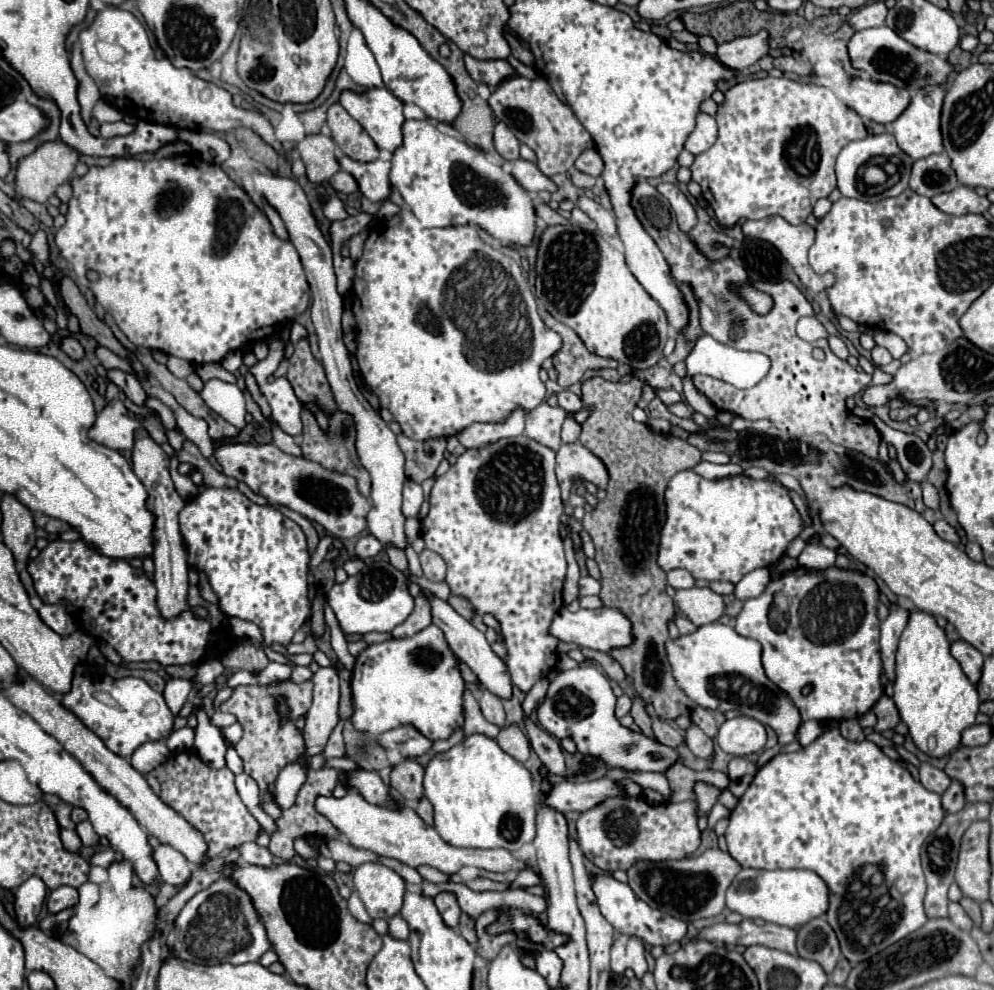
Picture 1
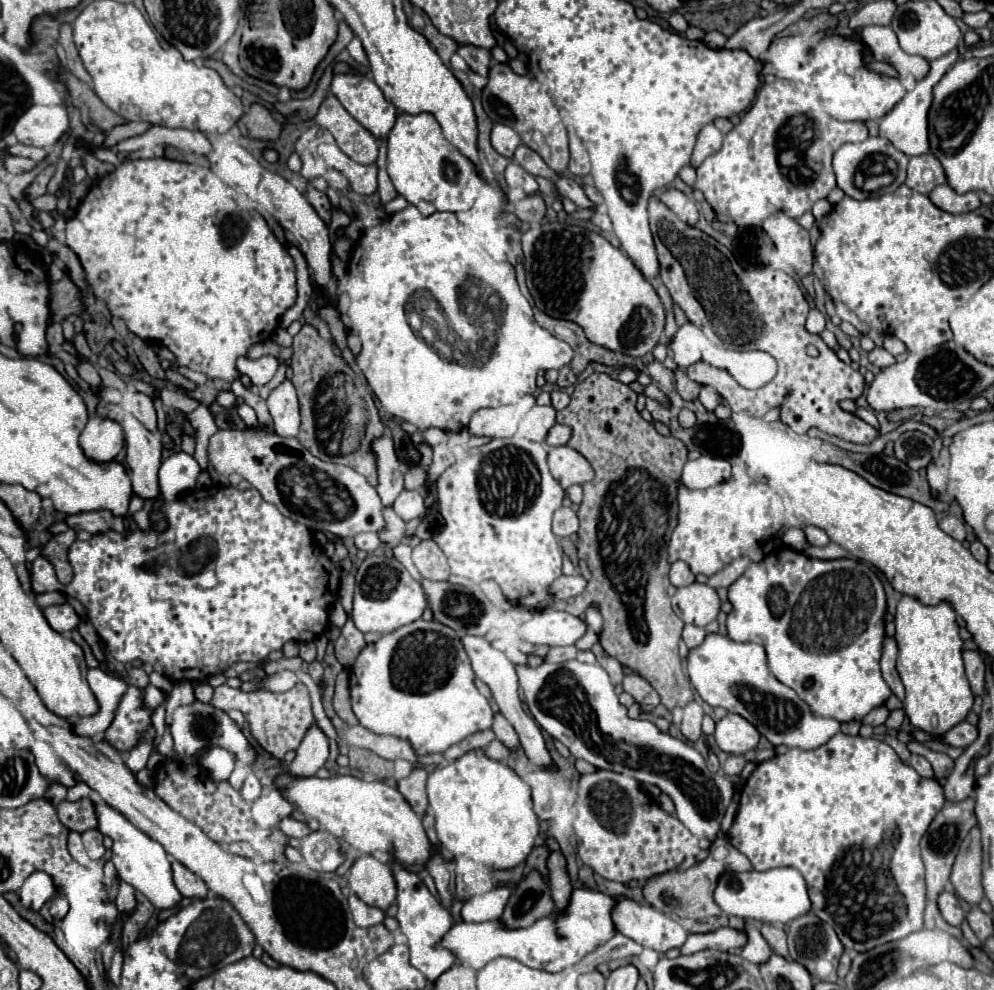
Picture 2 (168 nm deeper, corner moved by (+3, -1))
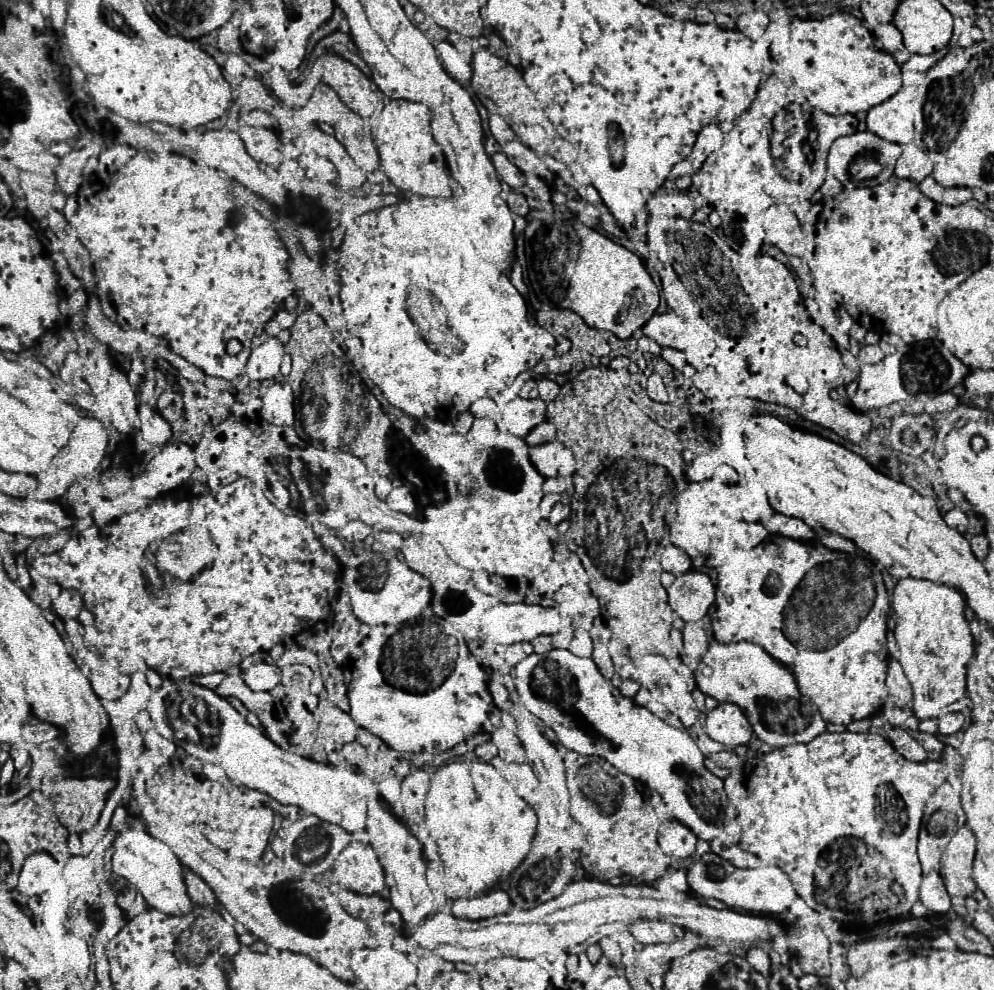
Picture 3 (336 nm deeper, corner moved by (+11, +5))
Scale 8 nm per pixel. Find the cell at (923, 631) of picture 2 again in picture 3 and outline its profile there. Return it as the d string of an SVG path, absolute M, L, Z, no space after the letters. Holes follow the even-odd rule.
M908 577L898 581L892 593L891 605L895 615L898 615L894 627L894 641L896 641L894 657L904 667L904 675L912 685L912 713L918 719L934 719L944 707L962 701L966 695L966 667L974 659L974 647L970 623L964 619L964 599L960 591L954 587Z

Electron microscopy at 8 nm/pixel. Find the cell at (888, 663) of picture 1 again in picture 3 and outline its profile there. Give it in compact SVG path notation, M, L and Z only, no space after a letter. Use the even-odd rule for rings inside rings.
M888 655L888 671L886 671L886 689L888 689L888 697L896 707L908 707L910 699L912 699L912 687L908 683L908 679L904 677L904 671L900 667L900 663Z

